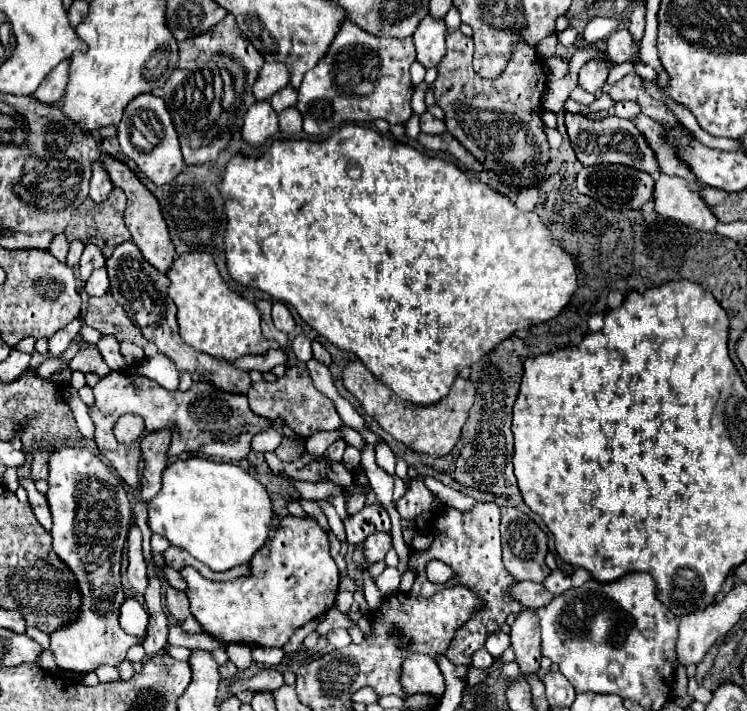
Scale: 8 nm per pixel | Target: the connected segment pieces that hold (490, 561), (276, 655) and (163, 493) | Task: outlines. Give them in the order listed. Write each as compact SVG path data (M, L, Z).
M493 502L487 504L475 504L473 510L469 512L459 512L453 508L445 508L441 512L441 532L435 530L435 540L431 544L429 550L425 552L411 552L409 558L409 566L415 570L415 584L411 588L411 596L423 594L423 596L431 596L433 592L439 590L439 584L433 584L427 580L425 574L425 566L431 560L441 560L445 564L449 564L455 572L455 576L447 582L441 584L443 588L457 586L469 587L479 598L483 600L481 610L463 624L463 628L459 628L459 634L455 634L451 648L447 650L447 658L453 664L463 664L463 666L471 666L471 656L475 650L483 648L483 640L499 630L505 624L505 618L513 612L521 612L519 604L515 604L511 600L511 596L507 596L507 584L513 584L513 576L509 576L509 572L505 570L503 562L501 562L501 540L499 540L499 506Z
M263 646L253 648L255 662L265 664L265 666L273 666L273 668L279 666L281 660L283 660L283 656L285 656L285 652L281 648L263 648Z
M199 456L175 460L163 470L163 488L151 502L147 502L147 512L149 512L149 528L155 534L165 536L173 546L183 548L193 558L201 560L203 564L207 564L211 570L217 572L247 564L255 554L255 550L259 550L261 544L267 540L273 520L271 498L265 486L261 486L253 476L249 476L243 468L235 464Z

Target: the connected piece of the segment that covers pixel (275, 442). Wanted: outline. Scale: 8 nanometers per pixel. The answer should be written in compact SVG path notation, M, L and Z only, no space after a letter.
M273 428L273 430L269 430L269 432L263 432L263 434L255 436L255 440L253 440L253 450L255 450L255 452L273 452L279 444L281 444L281 434Z

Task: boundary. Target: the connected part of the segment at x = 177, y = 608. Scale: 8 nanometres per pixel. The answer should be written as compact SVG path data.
M167 588L165 590L165 600L167 600L167 610L173 618L177 618L179 622L183 622L185 618L191 616L189 612L189 600L185 592L179 592L175 588Z

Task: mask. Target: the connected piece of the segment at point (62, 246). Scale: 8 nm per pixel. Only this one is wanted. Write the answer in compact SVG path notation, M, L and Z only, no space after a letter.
M55 236L55 238L51 240L51 244L49 244L47 250L49 250L57 260L65 262L65 256L67 256L67 250L69 250L69 242L67 242L65 236Z

